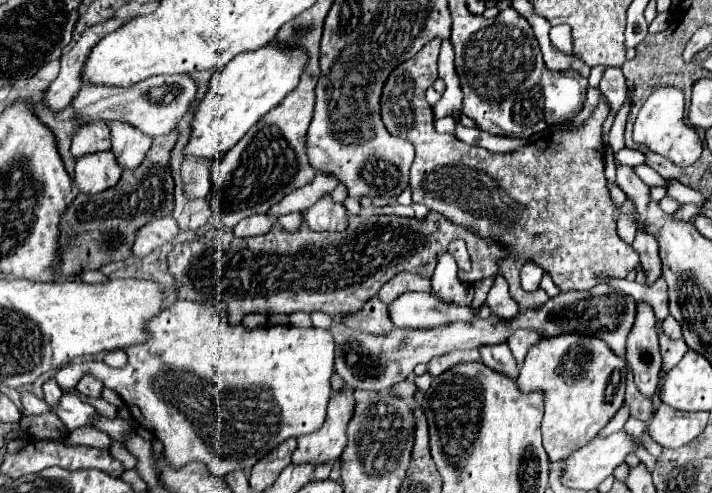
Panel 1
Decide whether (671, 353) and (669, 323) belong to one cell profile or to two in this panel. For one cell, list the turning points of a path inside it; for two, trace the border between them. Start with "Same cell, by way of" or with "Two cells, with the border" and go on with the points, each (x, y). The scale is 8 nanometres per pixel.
Two cells, with the border (660, 324), (664, 332), (671, 339), (683, 339)

